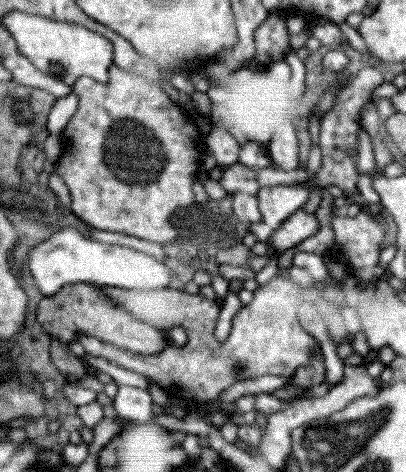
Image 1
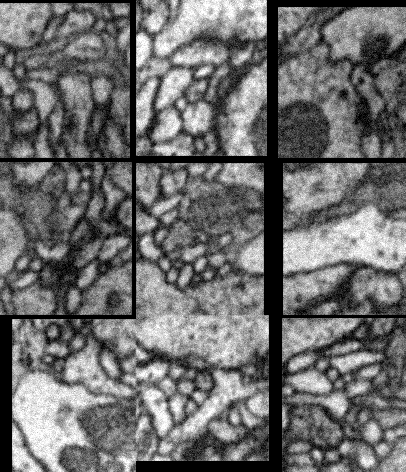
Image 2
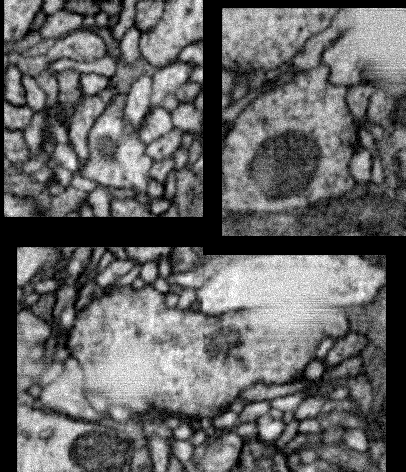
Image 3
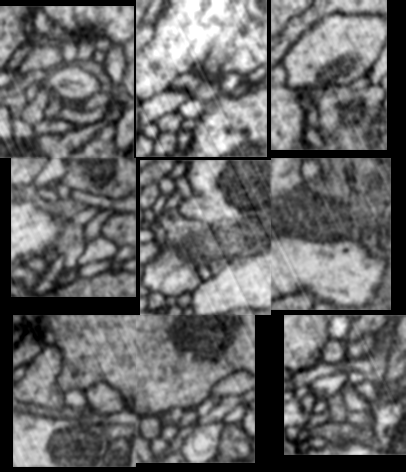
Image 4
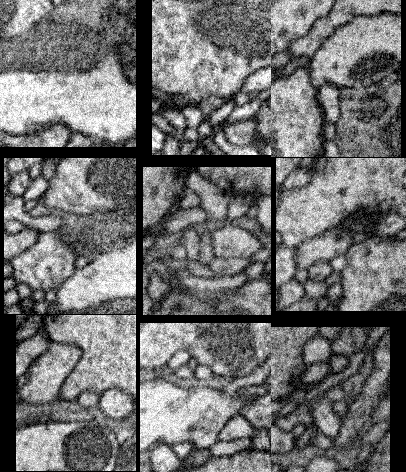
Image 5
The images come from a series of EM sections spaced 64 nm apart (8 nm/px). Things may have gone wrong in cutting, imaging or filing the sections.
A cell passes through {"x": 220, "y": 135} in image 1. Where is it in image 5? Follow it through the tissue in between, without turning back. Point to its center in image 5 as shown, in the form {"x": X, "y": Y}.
{"x": 316, "y": 291}

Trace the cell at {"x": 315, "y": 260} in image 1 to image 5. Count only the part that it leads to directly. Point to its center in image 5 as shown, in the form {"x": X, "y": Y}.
{"x": 239, "y": 428}

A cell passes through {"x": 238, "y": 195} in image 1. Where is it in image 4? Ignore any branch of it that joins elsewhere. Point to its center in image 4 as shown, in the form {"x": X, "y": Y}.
{"x": 150, "y": 194}

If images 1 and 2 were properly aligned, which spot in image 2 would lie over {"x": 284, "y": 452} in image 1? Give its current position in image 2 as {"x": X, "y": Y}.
{"x": 144, "y": 420}

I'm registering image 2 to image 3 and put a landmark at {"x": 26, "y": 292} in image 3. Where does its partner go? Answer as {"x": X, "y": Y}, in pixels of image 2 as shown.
{"x": 28, "y": 267}

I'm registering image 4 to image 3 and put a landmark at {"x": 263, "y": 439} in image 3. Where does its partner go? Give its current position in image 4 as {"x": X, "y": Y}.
{"x": 243, "y": 429}

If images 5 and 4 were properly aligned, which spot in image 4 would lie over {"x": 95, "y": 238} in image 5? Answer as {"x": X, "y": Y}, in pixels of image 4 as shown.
{"x": 225, "y": 245}

